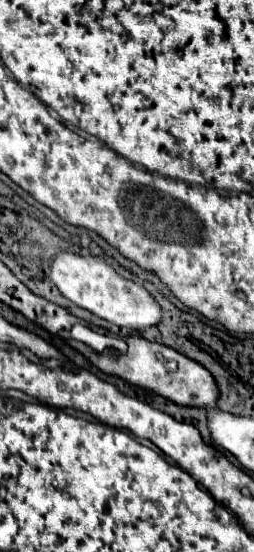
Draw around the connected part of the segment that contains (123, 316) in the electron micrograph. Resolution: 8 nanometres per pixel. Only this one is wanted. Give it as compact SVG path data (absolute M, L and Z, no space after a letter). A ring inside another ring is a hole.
M58 253L56 259L52 261L50 277L66 299L70 299L72 303L88 309L90 313L114 325L144 331L148 327L158 325L162 319L160 305L154 301L154 297L142 285L122 279L100 257L80 257L74 253ZM132 301L138 301L138 303L134 305Z

